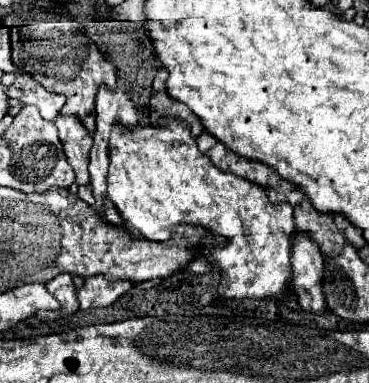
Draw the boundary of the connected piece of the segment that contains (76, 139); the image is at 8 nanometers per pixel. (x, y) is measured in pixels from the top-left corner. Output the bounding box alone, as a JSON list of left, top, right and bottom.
[54,115,92,185]

